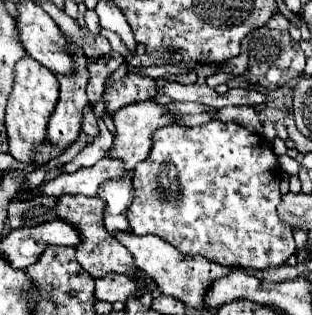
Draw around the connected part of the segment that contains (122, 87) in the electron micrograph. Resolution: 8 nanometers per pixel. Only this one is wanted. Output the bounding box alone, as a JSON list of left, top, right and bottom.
[105,73,157,113]

